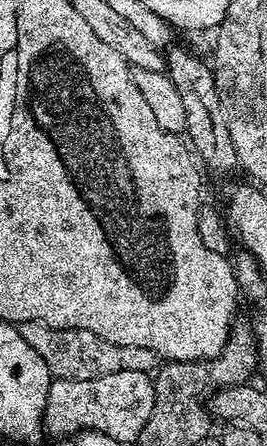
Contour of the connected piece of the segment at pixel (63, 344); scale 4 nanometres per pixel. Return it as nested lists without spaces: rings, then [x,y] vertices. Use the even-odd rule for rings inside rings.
[[[27,318],[19,324],[22,337],[46,361],[48,370],[58,379],[97,379],[119,371],[155,372],[158,367],[158,356],[155,351],[138,345],[120,345],[114,341],[106,341],[106,337],[98,337],[98,333],[89,331],[73,331],[54,328],[41,319]]]

